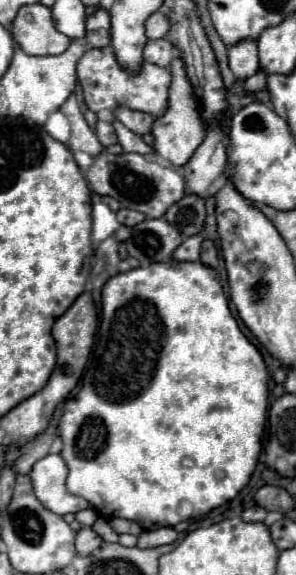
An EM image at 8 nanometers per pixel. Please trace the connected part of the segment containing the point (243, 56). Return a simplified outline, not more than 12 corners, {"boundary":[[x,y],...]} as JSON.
{"boundary":[[246,38],[228,48],[236,78],[260,68],[256,40]]}

